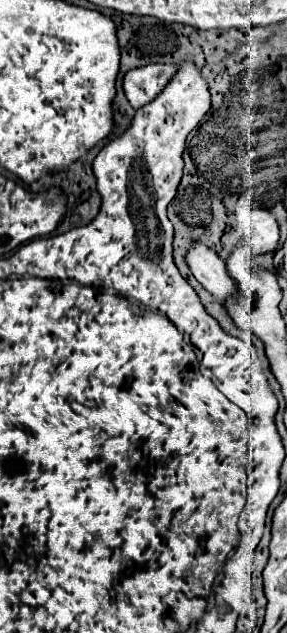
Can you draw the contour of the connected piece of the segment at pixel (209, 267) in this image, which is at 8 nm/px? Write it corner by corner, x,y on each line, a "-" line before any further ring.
191,241
189,249
185,251
185,263
189,265
193,277
221,303
225,297
231,297
237,291
235,281
229,277
225,261
201,241

